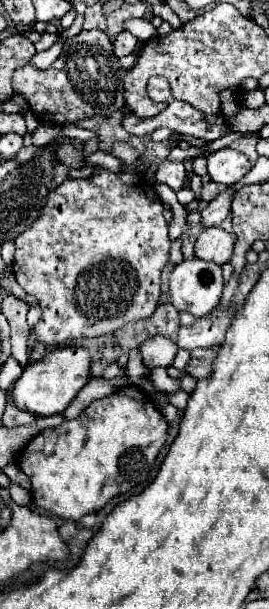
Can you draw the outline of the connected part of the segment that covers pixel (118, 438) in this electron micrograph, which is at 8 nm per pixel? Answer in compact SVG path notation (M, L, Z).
M124 387L124 389L118 389L116 393L112 393L112 395L106 397L106 399L92 401L78 417L66 419L66 423L62 423L62 425L58 425L58 427L54 427L54 429L44 429L44 431L40 431L40 433L24 447L24 451L22 451L20 459L18 459L18 465L20 465L20 469L28 475L28 479L32 481L32 497L34 497L34 501L36 501L38 507L42 507L42 509L46 509L46 511L50 511L50 513L54 513L54 515L58 515L58 517L62 517L62 519L78 521L78 519L82 519L82 517L88 515L88 513L100 511L112 497L116 497L116 495L120 495L120 493L126 493L126 491L130 491L130 489L136 487L136 485L142 485L142 483L148 479L148 475L150 475L150 471L152 471L152 465L154 465L154 461L156 461L160 449L164 447L166 439L168 439L168 421L166 421L164 415L158 411L158 407L156 407L148 397L144 397L144 393L140 393L138 389L134 389L134 387Z

